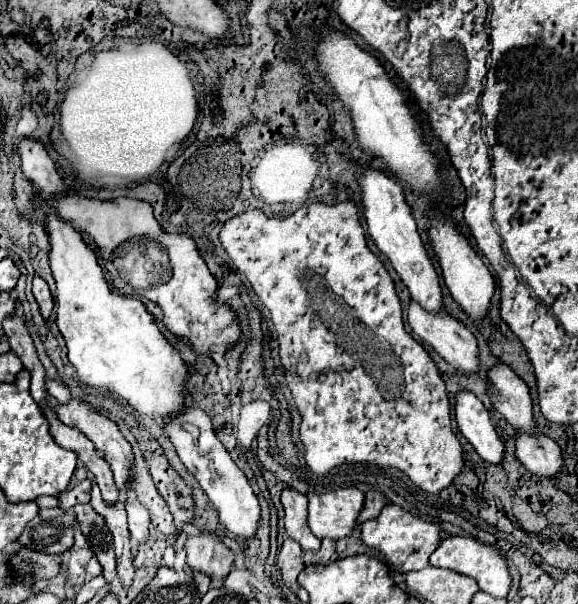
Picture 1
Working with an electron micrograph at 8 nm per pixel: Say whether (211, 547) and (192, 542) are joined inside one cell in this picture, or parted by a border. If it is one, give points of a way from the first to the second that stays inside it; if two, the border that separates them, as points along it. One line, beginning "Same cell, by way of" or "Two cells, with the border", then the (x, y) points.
Same cell, by way of (201, 541)

